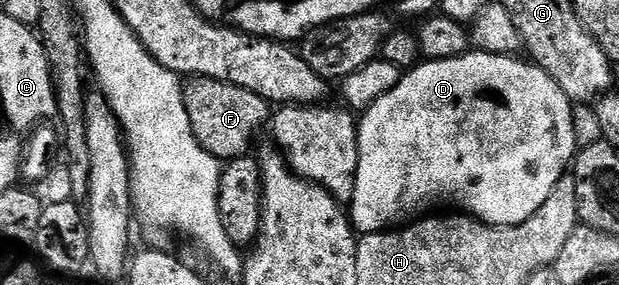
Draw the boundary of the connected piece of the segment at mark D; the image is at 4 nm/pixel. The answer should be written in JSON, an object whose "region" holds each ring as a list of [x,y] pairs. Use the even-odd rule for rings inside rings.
{"region":[[[468,51],[463,57],[445,59],[444,61],[424,60],[414,69],[404,72],[399,78],[397,87],[377,103],[373,103],[362,114],[359,126],[359,162],[357,163],[357,183],[353,199],[349,203],[351,224],[360,234],[381,233],[396,227],[402,227],[416,219],[422,218],[428,211],[439,211],[442,205],[452,205],[452,210],[476,217],[486,225],[520,225],[529,219],[549,199],[549,191],[572,168],[577,152],[575,143],[575,114],[573,102],[557,87],[557,83],[544,69],[526,60],[519,61],[518,56],[502,57],[492,53]]]}

